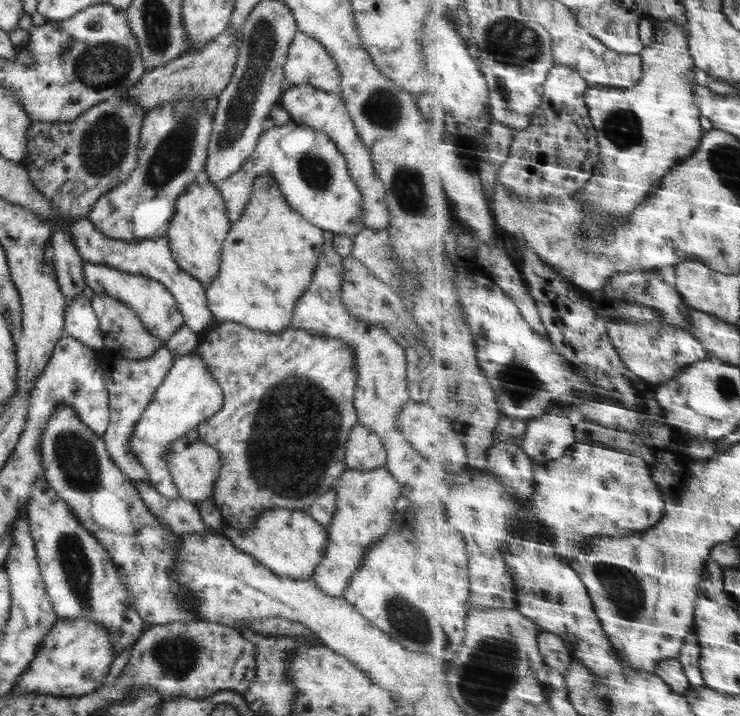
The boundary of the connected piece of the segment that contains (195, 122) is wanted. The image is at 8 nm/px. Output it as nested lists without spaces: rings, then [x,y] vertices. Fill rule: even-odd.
[[[182,96],[174,104],[164,104],[152,108],[145,113],[138,143],[138,165],[128,175],[126,181],[112,187],[110,192],[98,197],[86,218],[106,236],[112,240],[130,242],[132,238],[162,238],[167,236],[171,218],[174,216],[174,205],[178,195],[186,191],[186,187],[194,182],[196,174],[205,168],[207,162],[207,148],[212,132],[212,113],[208,109],[206,98],[200,96]]]

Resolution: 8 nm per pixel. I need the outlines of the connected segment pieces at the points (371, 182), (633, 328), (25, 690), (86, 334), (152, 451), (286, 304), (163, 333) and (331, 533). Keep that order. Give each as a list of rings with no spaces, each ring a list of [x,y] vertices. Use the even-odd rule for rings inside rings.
[[[292,84],[282,92],[278,105],[288,111],[292,121],[306,124],[308,128],[314,128],[314,130],[320,130],[334,142],[346,159],[350,177],[354,179],[354,183],[362,193],[362,221],[364,221],[364,226],[371,229],[386,229],[388,222],[390,222],[390,211],[386,204],[384,185],[382,179],[376,175],[370,151],[360,140],[353,125],[354,122],[346,110],[341,93],[327,93],[314,88],[314,86]]]
[[[621,320],[621,322],[611,323],[608,326],[610,337],[612,337],[620,357],[626,361],[626,365],[634,373],[653,382],[654,385],[671,382],[686,368],[710,358],[709,351],[706,350],[706,346],[700,342],[699,338],[694,337],[686,329],[666,322],[647,324]]]
[[[84,618],[76,620],[58,619],[38,647],[34,659],[16,679],[11,694],[48,694],[68,697],[94,694],[108,686],[111,664],[116,658],[110,632],[104,624],[94,624]]]
[[[82,294],[67,305],[64,334],[80,340],[84,346],[102,354],[105,333],[100,329],[89,295]]]
[[[194,348],[186,356],[176,357],[174,364],[168,370],[160,387],[154,392],[152,401],[146,410],[136,421],[132,433],[130,433],[130,452],[134,458],[138,458],[140,466],[148,472],[149,484],[162,496],[170,500],[180,498],[180,493],[174,484],[168,462],[166,462],[166,449],[186,434],[190,429],[196,429],[202,421],[206,421],[212,414],[222,409],[224,404],[221,387],[215,378],[206,370],[204,360],[198,354],[198,348]]]
[[[264,173],[254,181],[252,194],[240,219],[232,223],[222,244],[221,270],[218,277],[205,290],[210,312],[216,322],[236,322],[264,333],[280,333],[291,327],[296,302],[311,284],[322,245],[329,237],[320,227],[314,226],[292,209],[276,188],[263,189],[265,184],[273,181],[272,173]]]
[[[89,263],[83,264],[83,276],[89,294],[106,296],[132,308],[144,329],[162,343],[168,341],[168,338],[172,337],[184,325],[183,314],[178,309],[172,294],[162,284],[151,280],[151,278],[132,275],[105,265]]]
[[[385,466],[364,471],[346,468],[332,488],[336,490],[336,510],[332,522],[326,527],[328,544],[322,562],[310,580],[324,593],[340,597],[344,596],[346,583],[360,567],[368,547],[380,541],[391,529],[397,516],[395,509],[402,500],[400,486]]]

